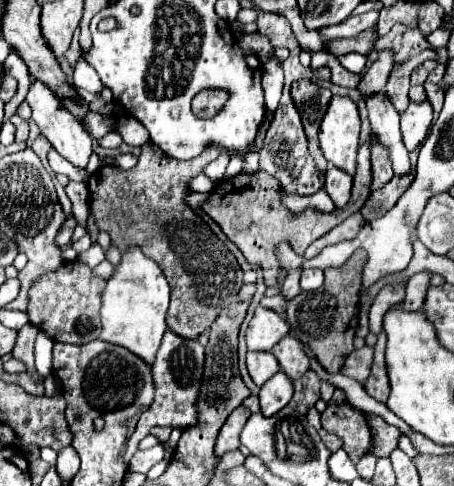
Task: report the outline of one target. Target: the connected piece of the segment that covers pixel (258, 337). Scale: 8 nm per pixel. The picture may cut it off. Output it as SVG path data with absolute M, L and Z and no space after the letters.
M258 307L246 329L248 351L270 351L288 333L288 329L288 323L278 313Z

